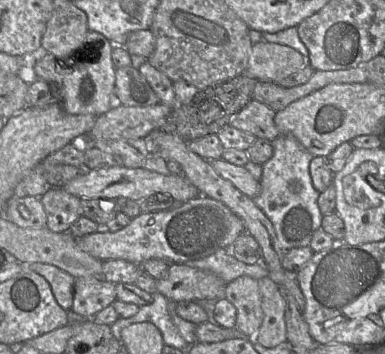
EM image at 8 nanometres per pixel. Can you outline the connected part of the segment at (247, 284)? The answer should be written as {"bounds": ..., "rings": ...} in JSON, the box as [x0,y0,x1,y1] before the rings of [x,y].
{"bounds":[224,275,264,337],"rings":[[[245,275],[238,277],[227,284],[224,298],[236,308],[235,329],[254,337],[264,318],[258,280]]]}

